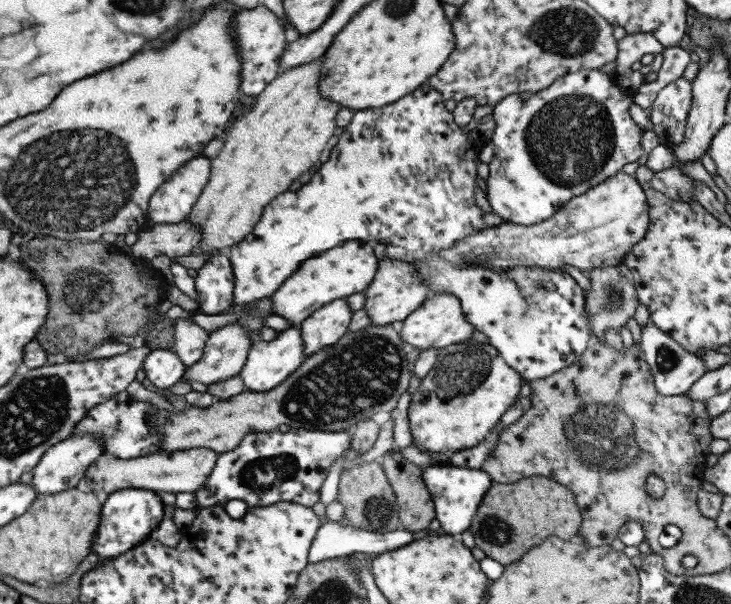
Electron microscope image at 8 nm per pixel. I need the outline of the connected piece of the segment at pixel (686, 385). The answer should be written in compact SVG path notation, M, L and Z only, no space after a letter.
M649 322L641 330L641 349L645 354L646 362L649 364L656 390L664 396L676 396L685 394L690 390L692 384L708 370L700 355L692 354L689 350L682 348L667 332L662 332L657 326Z

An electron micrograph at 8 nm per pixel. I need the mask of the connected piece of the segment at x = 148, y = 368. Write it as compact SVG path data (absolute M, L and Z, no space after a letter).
M154 349L143 362L146 381L161 389L170 388L183 378L187 366L181 358L168 349Z

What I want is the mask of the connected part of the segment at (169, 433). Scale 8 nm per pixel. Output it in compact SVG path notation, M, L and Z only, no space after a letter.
M391 324L368 325L357 331L348 331L340 340L322 350L305 357L302 364L284 382L266 392L244 391L228 400L216 400L210 406L190 407L184 411L175 409L170 413L158 410L154 425L163 434L161 450L174 452L191 448L206 447L223 453L234 450L243 436L251 432L276 431L280 424L288 424L292 429L321 430L338 432L352 429L357 422L371 418L376 412L391 412L396 408L402 394L406 393L411 376L411 365L406 358L404 342Z

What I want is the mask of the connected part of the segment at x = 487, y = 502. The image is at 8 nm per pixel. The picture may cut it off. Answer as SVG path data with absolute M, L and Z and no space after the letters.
M532 476L514 484L493 484L480 502L469 531L486 557L506 566L522 558L528 549L541 546L550 536L575 540L582 522L581 513L570 489L550 478Z

